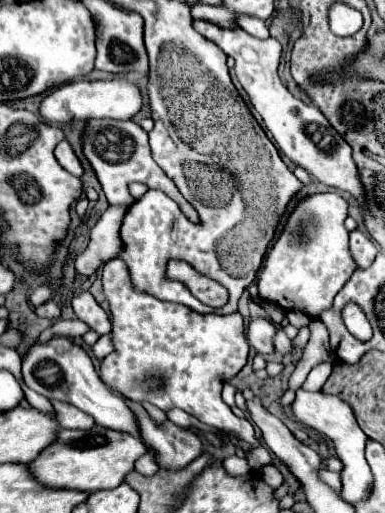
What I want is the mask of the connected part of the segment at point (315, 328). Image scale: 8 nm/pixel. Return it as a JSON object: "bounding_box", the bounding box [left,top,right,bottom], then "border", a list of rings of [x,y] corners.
{"bounding_box":[289,320,335,390],"border":[[[311,320],[309,322],[309,328],[311,328],[311,338],[303,350],[303,356],[301,360],[297,362],[297,368],[295,372],[291,374],[289,378],[289,388],[291,390],[297,390],[303,380],[307,378],[309,370],[321,362],[335,362],[335,354],[331,352],[331,346],[329,346],[329,332],[325,328],[325,324],[321,324],[321,320]]]}

